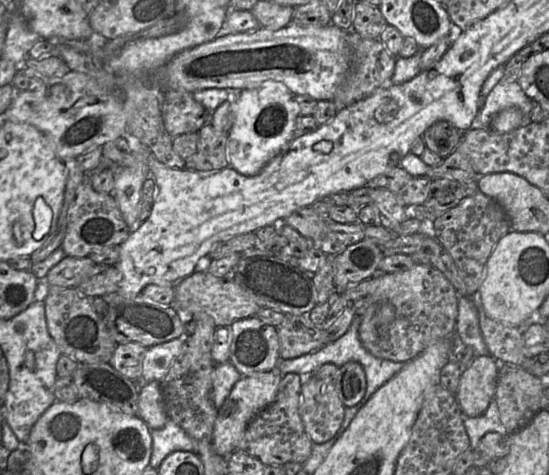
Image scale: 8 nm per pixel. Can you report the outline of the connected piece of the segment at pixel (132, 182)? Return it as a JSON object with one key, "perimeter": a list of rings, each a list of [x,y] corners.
{"perimeter":[[[127,134],[129,148],[134,155],[133,165],[123,167],[114,180],[113,197],[117,202],[124,221],[134,232],[137,225],[138,204],[141,201],[141,188],[150,177],[149,163],[151,153],[148,148],[132,134]]]}

